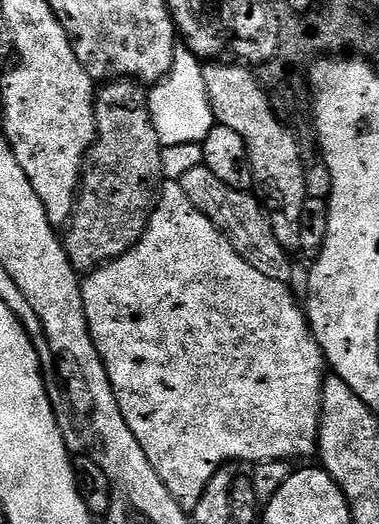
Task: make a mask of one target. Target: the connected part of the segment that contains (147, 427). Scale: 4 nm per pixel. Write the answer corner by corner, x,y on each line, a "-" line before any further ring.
166,181
158,195
157,204
153,207
153,215
149,218
143,236
123,256
113,258
98,266
96,270
86,273
81,284
83,308
87,312
87,324
91,332
91,340
95,340
95,348
107,368
107,376
111,380
111,388
115,392
115,400
119,400
119,408
123,412
123,420
127,420
127,428
135,432
135,440
139,440
139,448
147,452
147,460
151,460
151,468
159,472
159,480
171,492
171,496
183,507
192,507
193,503
203,496
203,488
211,476
226,464
242,464
241,462
261,462
251,471
255,484
255,492
259,492
262,500
268,500
283,488
285,481
294,472
292,465
277,462
280,458
313,458
317,453
317,433
321,419
321,393
327,377
325,353
315,340
306,311
297,303
297,298
289,289
301,296
309,293
308,265
294,264
291,268
289,283
271,280
263,276
259,268
251,268
239,252
227,240
227,236
218,226
211,224
191,199
183,192
180,181

